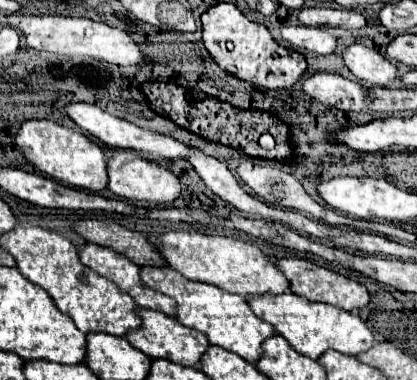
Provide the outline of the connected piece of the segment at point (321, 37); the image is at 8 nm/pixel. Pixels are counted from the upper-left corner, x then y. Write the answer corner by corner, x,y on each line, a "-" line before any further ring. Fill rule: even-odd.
289,25
281,29
285,41
293,47
307,49
317,55
331,55
337,49
337,39
329,35
329,31
321,27
307,27
307,25

